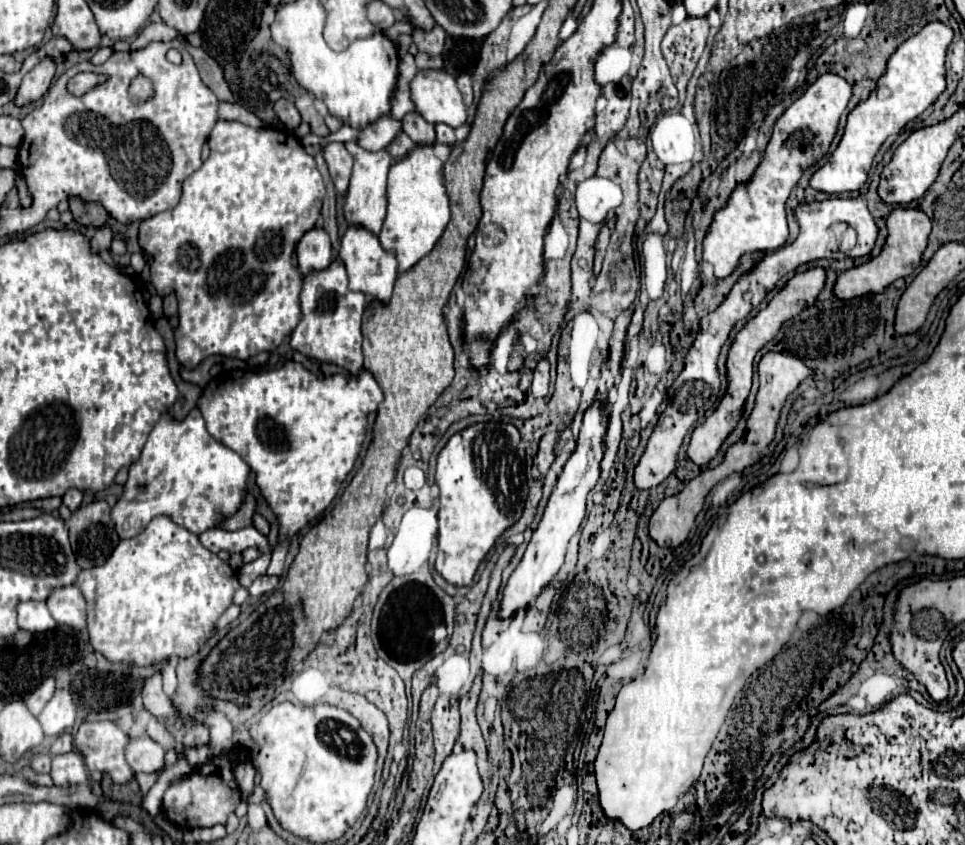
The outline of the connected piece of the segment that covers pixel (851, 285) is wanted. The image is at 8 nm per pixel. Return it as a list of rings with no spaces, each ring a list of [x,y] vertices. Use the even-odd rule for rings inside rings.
[[[894,209],[888,215],[886,225],[888,225],[888,239],[886,239],[880,255],[872,257],[870,261],[858,265],[858,267],[846,269],[844,273],[838,275],[834,289],[832,289],[832,293],[838,299],[852,299],[852,297],[860,297],[866,293],[884,291],[884,287],[888,287],[898,277],[910,275],[916,269],[916,265],[920,263],[920,257],[922,257],[922,251],[926,249],[928,233],[932,227],[930,219],[918,209]]]

